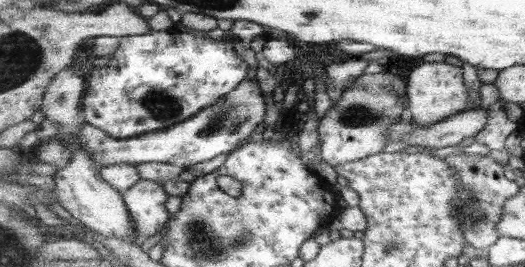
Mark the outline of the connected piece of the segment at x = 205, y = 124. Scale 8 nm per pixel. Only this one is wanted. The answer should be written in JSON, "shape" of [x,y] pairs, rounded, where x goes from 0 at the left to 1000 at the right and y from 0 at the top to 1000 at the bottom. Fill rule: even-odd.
{"shape":[[[484,288],[480,300],[467,300],[446,345],[423,367],[408,397],[389,408],[389,419],[375,423],[370,438],[320,487],[246,521],[223,521],[164,457],[149,513],[141,521],[141,539],[158,551],[189,625],[190,618],[263,618],[301,607],[358,629],[362,618],[404,603],[423,573],[450,562],[450,543],[457,543],[469,513],[480,513],[480,498],[484,506],[488,472],[503,453],[505,416],[499,337]]]}

